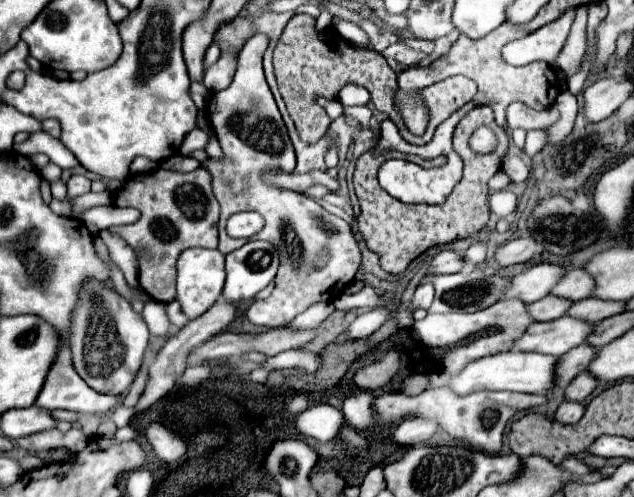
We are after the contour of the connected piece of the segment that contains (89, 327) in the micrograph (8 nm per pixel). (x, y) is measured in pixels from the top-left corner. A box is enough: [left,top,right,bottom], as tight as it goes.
[68,278,150,394]

